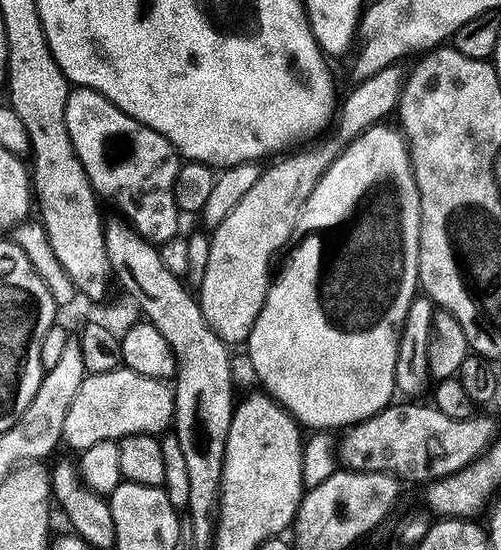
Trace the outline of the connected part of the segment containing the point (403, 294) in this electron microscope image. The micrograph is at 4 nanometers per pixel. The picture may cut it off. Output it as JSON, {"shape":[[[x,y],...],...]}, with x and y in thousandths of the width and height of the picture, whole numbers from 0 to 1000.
{"shape":[[[756,227],[727,240],[679,287],[667,295],[663,307],[647,315],[639,336],[615,358],[603,391],[595,398],[595,413],[587,418],[587,458],[571,478],[571,495],[549,505],[539,518],[527,562],[511,584],[499,607],[495,636],[499,660],[525,696],[529,716],[555,731],[605,778],[619,784],[675,787],[681,776],[701,780],[717,769],[750,758],[788,731],[786,718],[794,711],[790,693],[790,656],[796,653],[802,600],[814,584],[814,562],[838,536],[834,491],[838,489],[838,424],[842,422],[842,375],[838,373],[838,344],[830,336],[830,322],[818,291],[818,264],[810,247],[792,229]]]}

